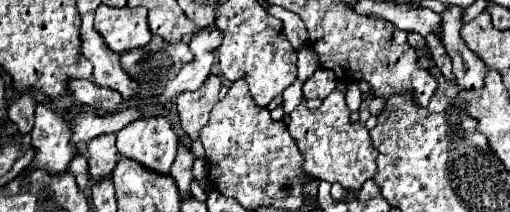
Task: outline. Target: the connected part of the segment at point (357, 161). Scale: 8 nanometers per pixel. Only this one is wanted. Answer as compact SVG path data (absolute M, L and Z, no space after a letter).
M338 82L335 90L322 101L316 111L307 109L307 99L303 97L301 103L289 115L291 121L287 129L305 157L305 173L315 179L325 179L329 183L341 183L345 189L361 189L363 183L367 179L373 179L375 175L377 149L369 141L369 131L365 129L365 125L349 121L351 111L345 102L344 88L345 84Z

